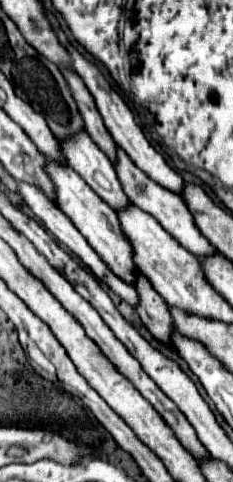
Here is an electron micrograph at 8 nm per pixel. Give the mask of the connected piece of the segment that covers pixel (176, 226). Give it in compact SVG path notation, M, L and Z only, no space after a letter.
M115 148L115 172L117 172L117 178L119 178L119 182L121 182L121 188L123 188L123 192L125 192L125 196L133 202L133 204L137 204L141 210L145 210L145 212L149 212L153 218L157 218L159 220L159 224L169 232L169 234L173 234L175 236L175 240L177 242L181 242L181 246L183 248L187 248L191 254L195 254L195 256L207 256L207 254L215 254L215 248L201 236L201 232L197 230L197 226L195 226L195 222L193 222L193 216L191 216L191 212L187 210L187 206L183 204L183 200L181 200L181 196L177 196L175 192L169 192L169 190L165 190L165 188L161 188L159 184L155 184L153 180L149 180L149 176L145 176L145 172L141 172L131 160L129 160L129 156L125 156L125 150L123 148Z

